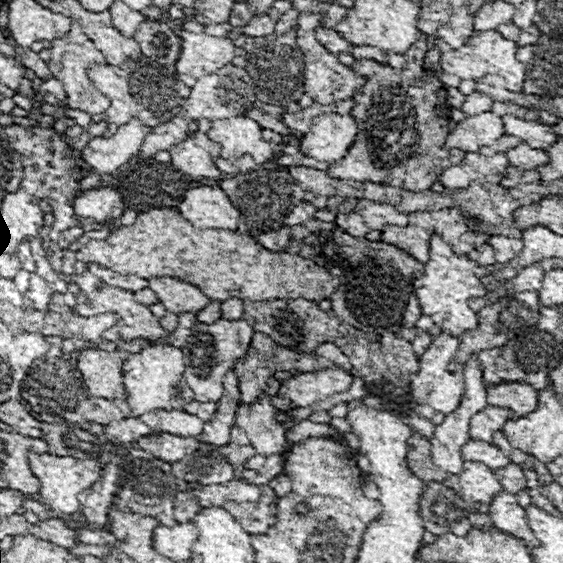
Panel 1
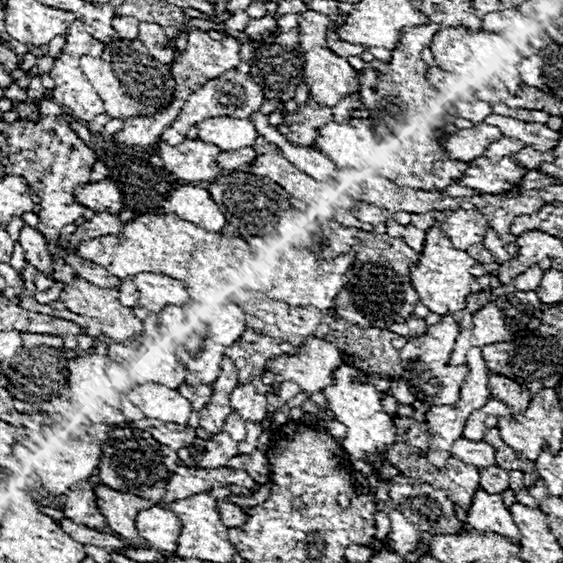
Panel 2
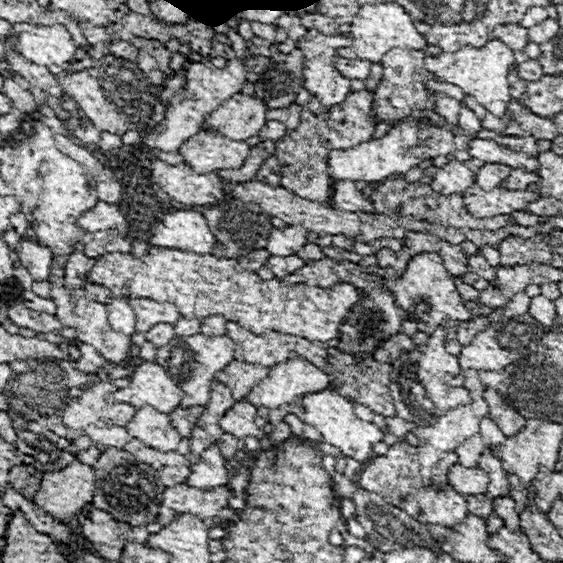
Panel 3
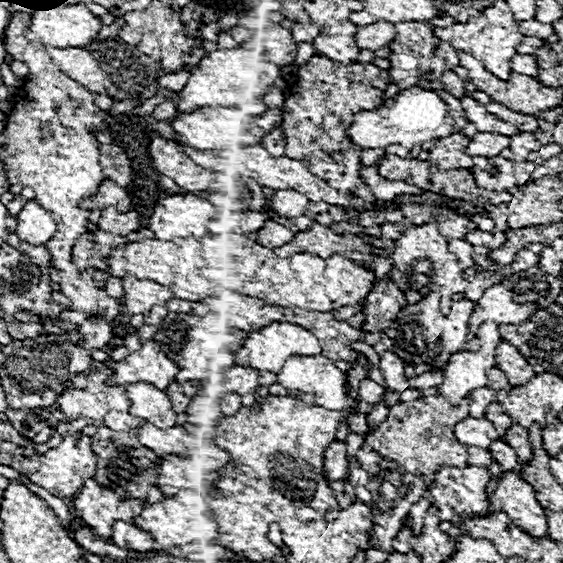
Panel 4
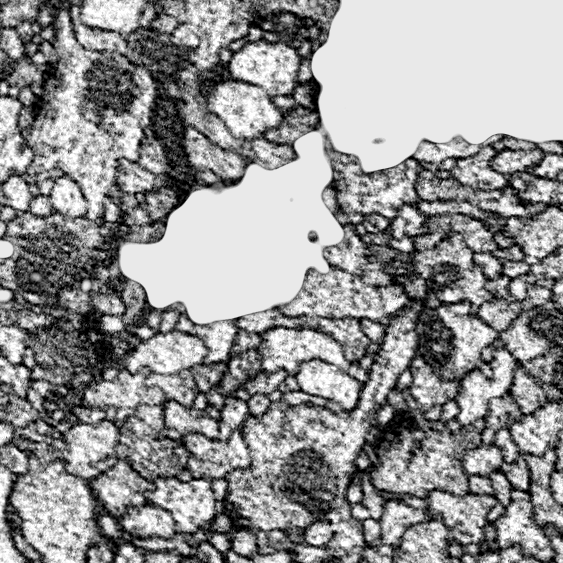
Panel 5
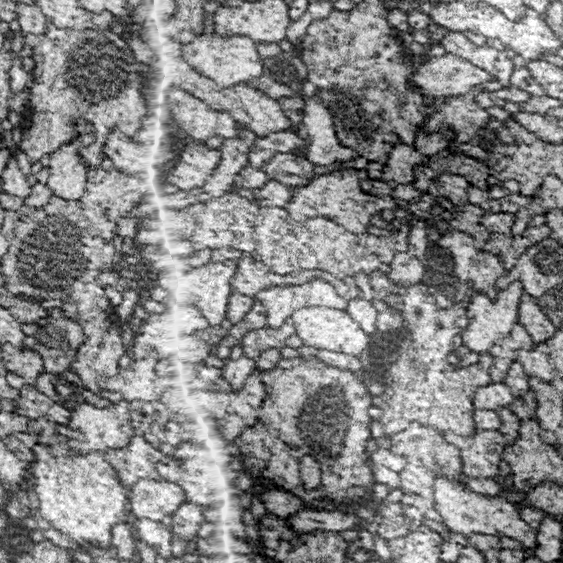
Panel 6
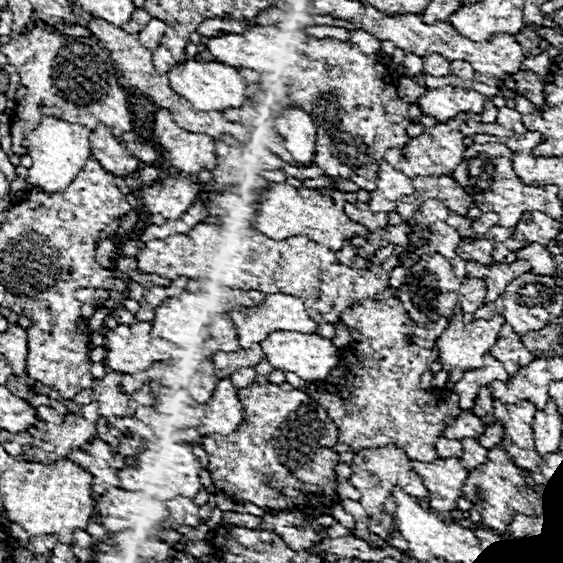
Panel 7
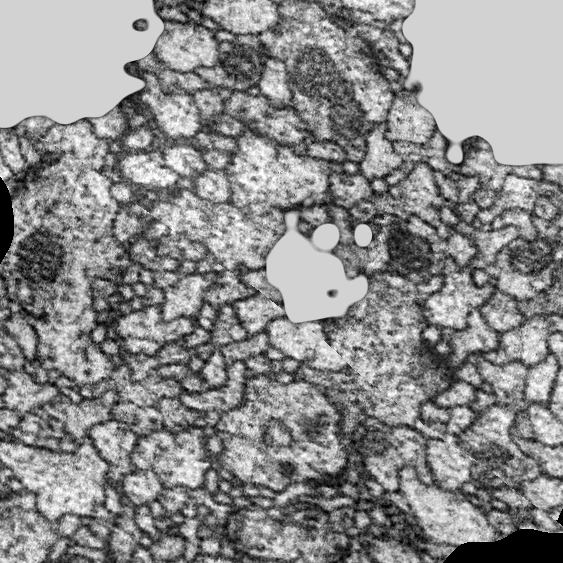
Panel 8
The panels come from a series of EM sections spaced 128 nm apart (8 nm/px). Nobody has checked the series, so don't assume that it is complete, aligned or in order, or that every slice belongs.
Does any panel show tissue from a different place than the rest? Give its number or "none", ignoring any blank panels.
none

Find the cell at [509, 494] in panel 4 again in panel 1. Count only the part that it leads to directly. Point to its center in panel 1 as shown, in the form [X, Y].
[558, 557]

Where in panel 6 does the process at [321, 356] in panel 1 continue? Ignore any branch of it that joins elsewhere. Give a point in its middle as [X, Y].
[239, 307]

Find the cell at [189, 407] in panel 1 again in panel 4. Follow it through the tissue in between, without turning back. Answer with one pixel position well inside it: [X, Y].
[180, 395]

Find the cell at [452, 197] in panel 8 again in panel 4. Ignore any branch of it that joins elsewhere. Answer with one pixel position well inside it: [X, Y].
[459, 248]

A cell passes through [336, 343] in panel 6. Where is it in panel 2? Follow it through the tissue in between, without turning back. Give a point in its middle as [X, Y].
[358, 406]

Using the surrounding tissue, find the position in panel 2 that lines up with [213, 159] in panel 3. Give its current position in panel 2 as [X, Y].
[216, 133]

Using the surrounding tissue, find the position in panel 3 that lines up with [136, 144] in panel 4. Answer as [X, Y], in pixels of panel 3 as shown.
[135, 159]

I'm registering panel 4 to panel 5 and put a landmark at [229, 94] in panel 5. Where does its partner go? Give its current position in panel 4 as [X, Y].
[195, 101]

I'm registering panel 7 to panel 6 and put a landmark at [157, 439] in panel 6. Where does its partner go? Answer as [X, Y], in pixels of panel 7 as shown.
[124, 453]

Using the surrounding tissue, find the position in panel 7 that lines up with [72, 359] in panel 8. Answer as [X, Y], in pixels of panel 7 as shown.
[57, 368]

